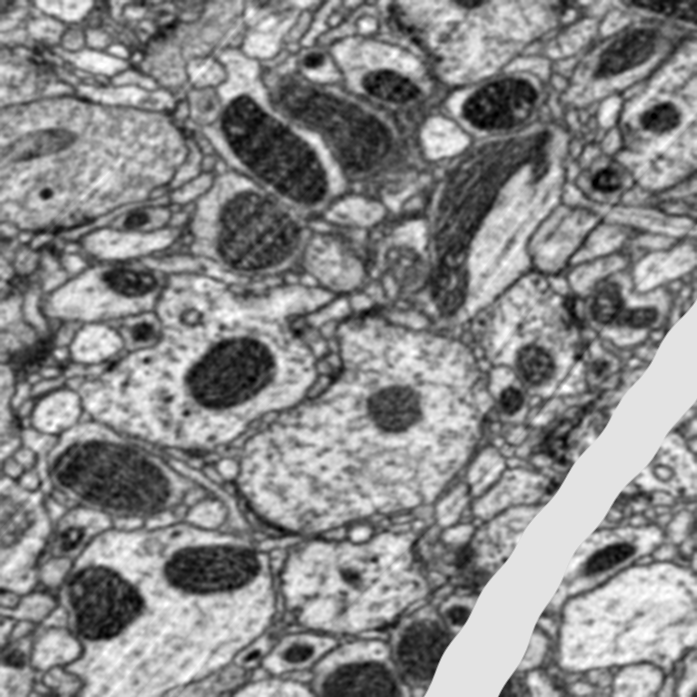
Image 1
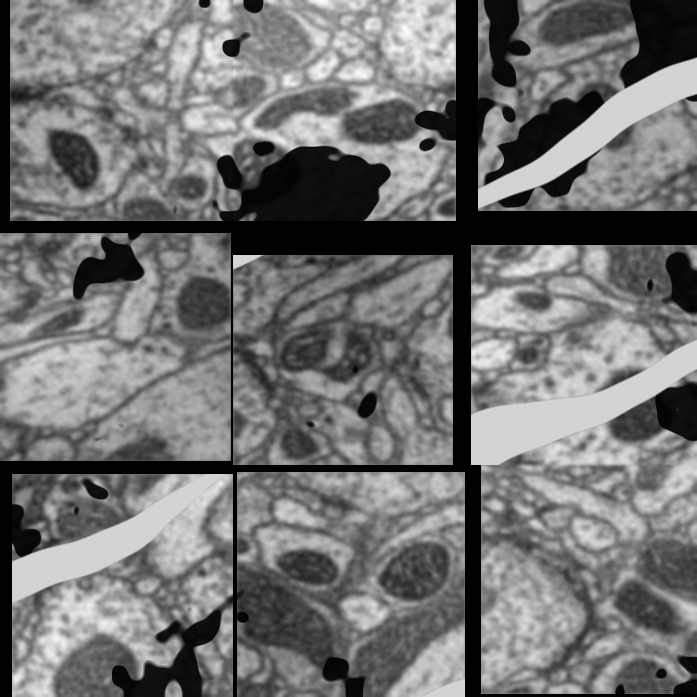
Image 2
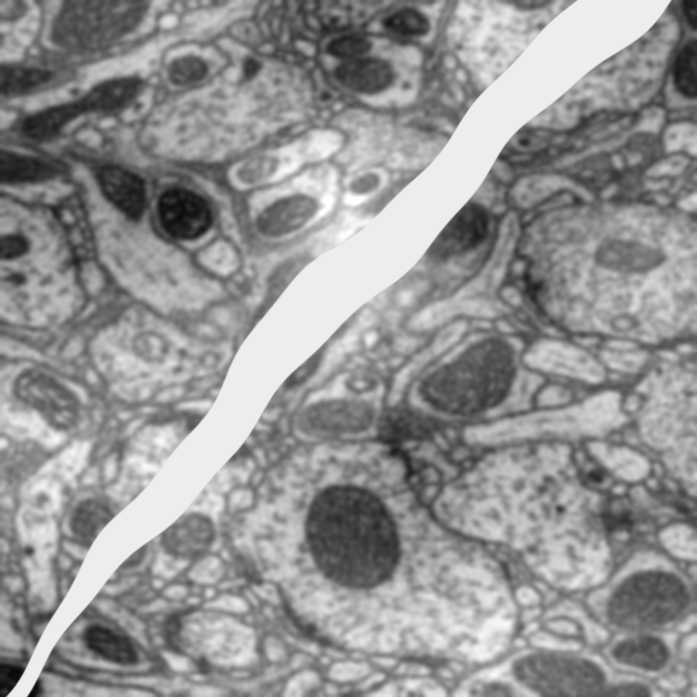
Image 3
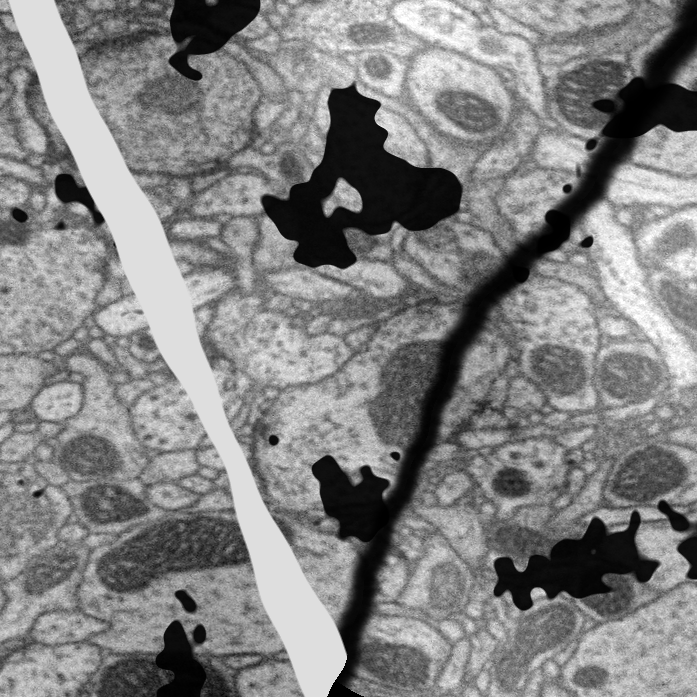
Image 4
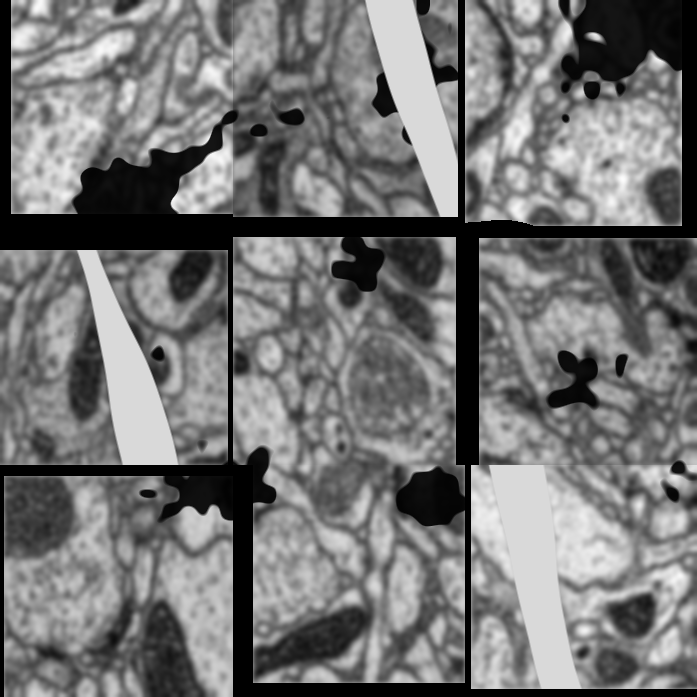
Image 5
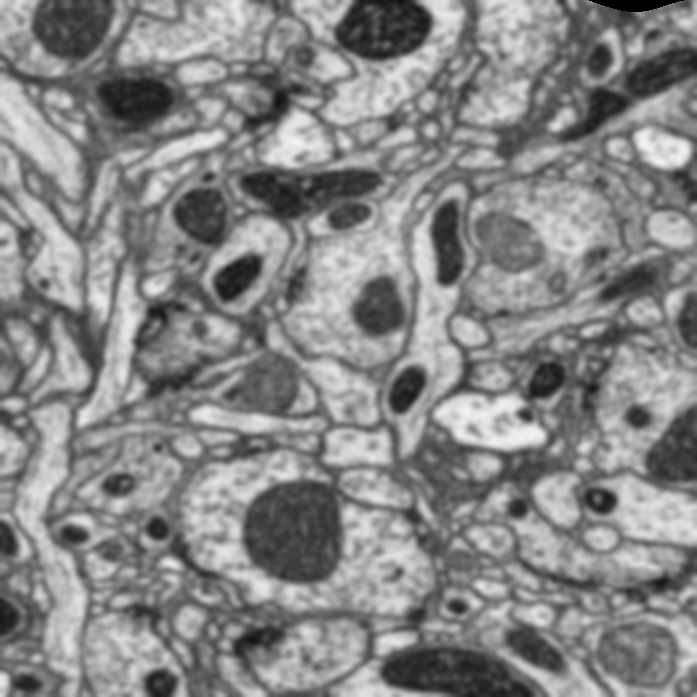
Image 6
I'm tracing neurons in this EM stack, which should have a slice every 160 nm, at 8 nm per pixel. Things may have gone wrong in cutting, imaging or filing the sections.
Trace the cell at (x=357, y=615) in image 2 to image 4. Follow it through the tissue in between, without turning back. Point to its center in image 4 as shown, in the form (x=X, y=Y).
(x=624, y=184)

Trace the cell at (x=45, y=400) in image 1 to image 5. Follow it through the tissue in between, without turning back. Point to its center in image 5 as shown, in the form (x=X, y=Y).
(x=269, y=354)

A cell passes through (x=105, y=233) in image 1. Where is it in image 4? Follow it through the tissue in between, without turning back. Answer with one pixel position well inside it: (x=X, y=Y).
(x=239, y=195)

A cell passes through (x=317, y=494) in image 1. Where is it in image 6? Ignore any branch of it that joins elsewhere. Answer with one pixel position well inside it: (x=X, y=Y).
(x=330, y=558)

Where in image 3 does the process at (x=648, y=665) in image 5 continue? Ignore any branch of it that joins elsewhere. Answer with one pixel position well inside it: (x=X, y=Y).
(x=273, y=165)

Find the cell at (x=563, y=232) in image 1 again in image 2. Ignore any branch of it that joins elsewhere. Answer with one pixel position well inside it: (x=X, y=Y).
(x=270, y=284)

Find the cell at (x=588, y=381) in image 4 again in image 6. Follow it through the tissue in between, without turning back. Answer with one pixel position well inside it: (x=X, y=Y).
(x=103, y=563)

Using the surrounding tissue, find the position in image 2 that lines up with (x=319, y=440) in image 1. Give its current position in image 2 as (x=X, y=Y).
(x=19, y=0)

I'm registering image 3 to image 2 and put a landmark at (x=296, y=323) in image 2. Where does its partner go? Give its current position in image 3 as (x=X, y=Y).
(x=84, y=384)

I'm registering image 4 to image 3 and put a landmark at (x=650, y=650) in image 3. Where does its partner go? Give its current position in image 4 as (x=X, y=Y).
(x=87, y=508)

